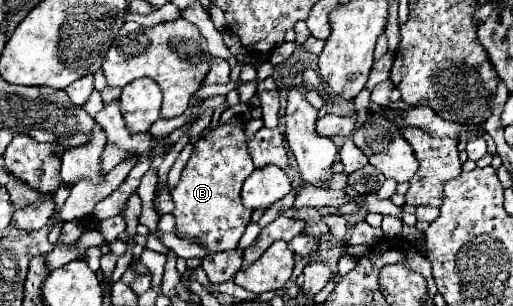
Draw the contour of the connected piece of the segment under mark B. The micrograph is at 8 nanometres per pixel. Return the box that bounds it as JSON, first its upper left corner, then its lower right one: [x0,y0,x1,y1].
[171,117,255,255]

